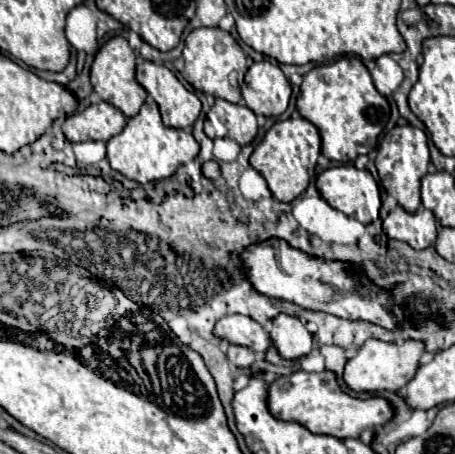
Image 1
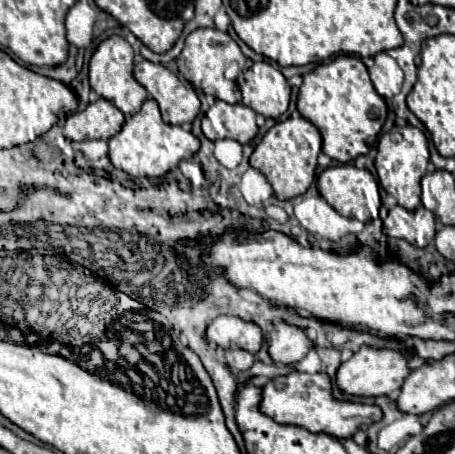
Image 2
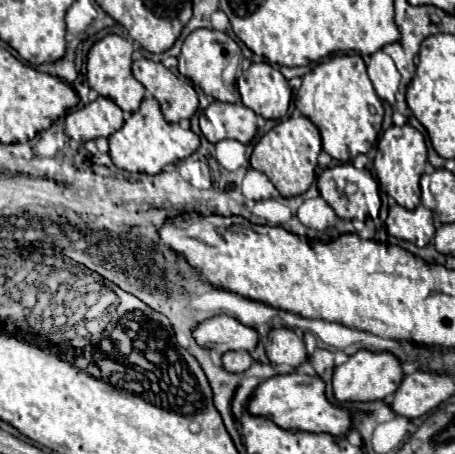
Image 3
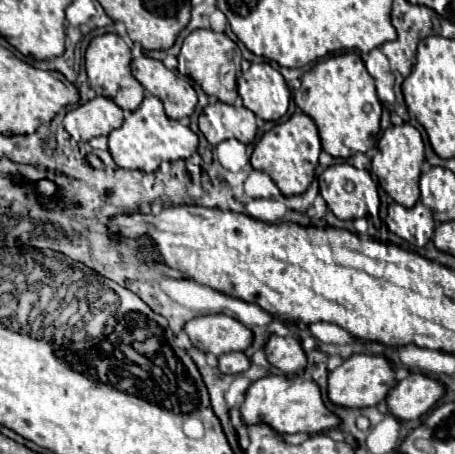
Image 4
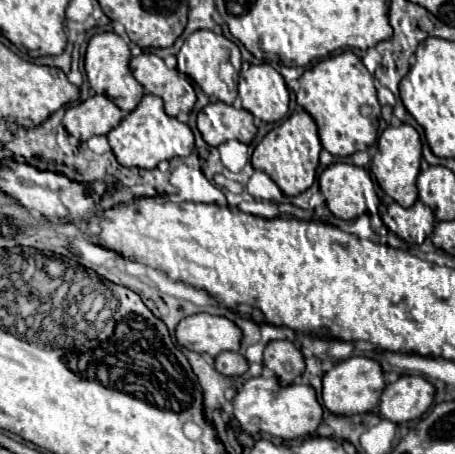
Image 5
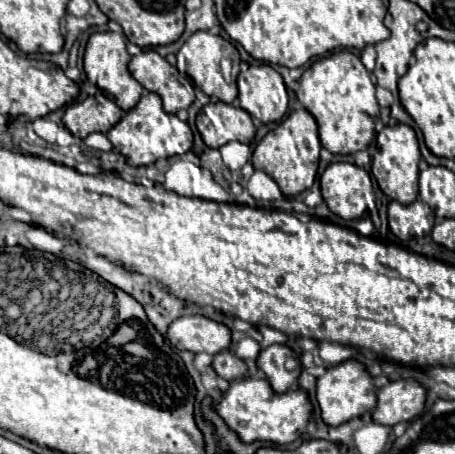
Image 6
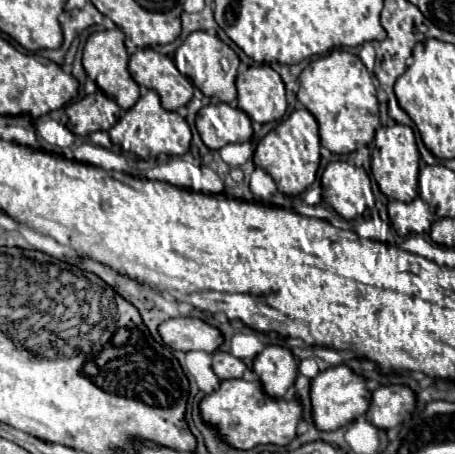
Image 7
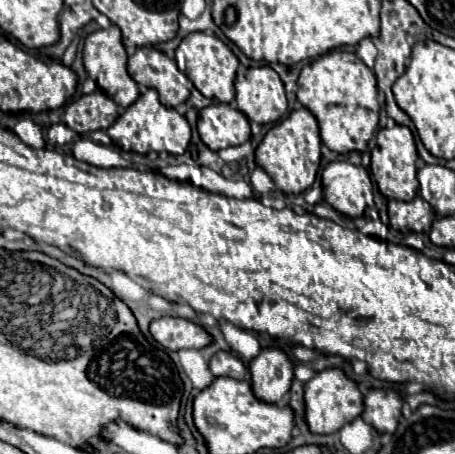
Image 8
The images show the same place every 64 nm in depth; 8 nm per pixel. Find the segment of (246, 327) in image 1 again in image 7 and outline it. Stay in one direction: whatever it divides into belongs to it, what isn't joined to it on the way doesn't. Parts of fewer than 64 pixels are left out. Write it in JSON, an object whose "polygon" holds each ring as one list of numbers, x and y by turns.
{"polygon":[[200,318,166,320,160,324,160,336,170,348,182,352,190,352,190,350,216,352,224,344,222,332]]}

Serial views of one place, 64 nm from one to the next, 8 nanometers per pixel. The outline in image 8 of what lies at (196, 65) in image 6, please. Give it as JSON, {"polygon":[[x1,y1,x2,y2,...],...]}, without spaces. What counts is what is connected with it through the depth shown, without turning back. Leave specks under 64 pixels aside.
{"polygon":[[204,32,188,34,175,51,175,61,178,69,190,78,192,84,206,98,220,100,220,102,232,102,234,100,234,81,240,62,234,56,234,52,220,38,204,34]]}

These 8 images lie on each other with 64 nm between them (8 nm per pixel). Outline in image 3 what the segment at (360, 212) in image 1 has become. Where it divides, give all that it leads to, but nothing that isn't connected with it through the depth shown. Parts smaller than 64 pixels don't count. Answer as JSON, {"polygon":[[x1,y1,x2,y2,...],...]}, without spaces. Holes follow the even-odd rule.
{"polygon":[[350,162,330,166,318,176,318,190,320,196,334,208,334,212,344,218,344,220,362,220,376,219,379,217,381,208,381,199,379,194,379,184,368,170,358,170],[350,186,350,188,348,188]]}

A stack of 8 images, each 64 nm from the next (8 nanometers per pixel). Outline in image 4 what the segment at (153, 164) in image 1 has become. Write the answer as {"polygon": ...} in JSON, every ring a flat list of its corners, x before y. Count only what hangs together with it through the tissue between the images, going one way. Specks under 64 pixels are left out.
{"polygon":[[146,96,138,106,138,110,130,112,118,130,110,132,108,140,110,140,110,154,120,168,142,170,142,172,156,172,162,162,186,160,198,148,198,136,188,126,182,126,178,120,170,120,164,114,162,102,154,96]]}

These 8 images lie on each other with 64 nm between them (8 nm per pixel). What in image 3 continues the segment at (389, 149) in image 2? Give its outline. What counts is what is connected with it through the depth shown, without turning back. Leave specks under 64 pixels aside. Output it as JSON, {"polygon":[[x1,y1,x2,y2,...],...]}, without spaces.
{"polygon":[[392,126,388,128,378,142,378,152,374,158,374,170,380,188,392,196,400,206,404,208,416,208,420,204,420,176,424,174,424,166,428,160,426,142,422,132,418,132,414,126]]}

